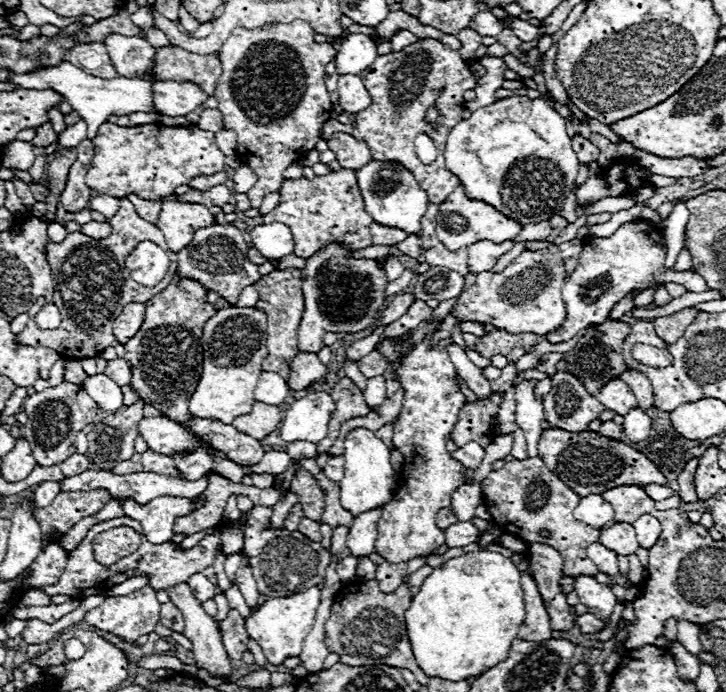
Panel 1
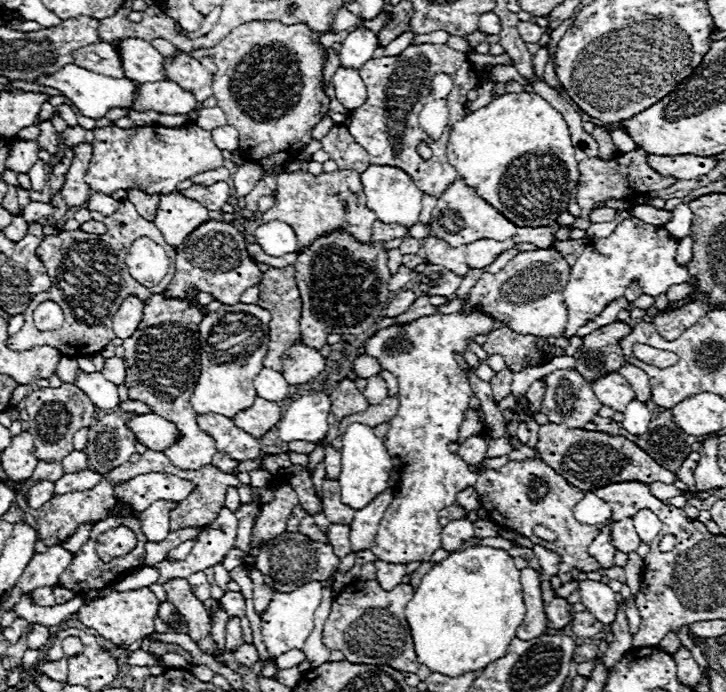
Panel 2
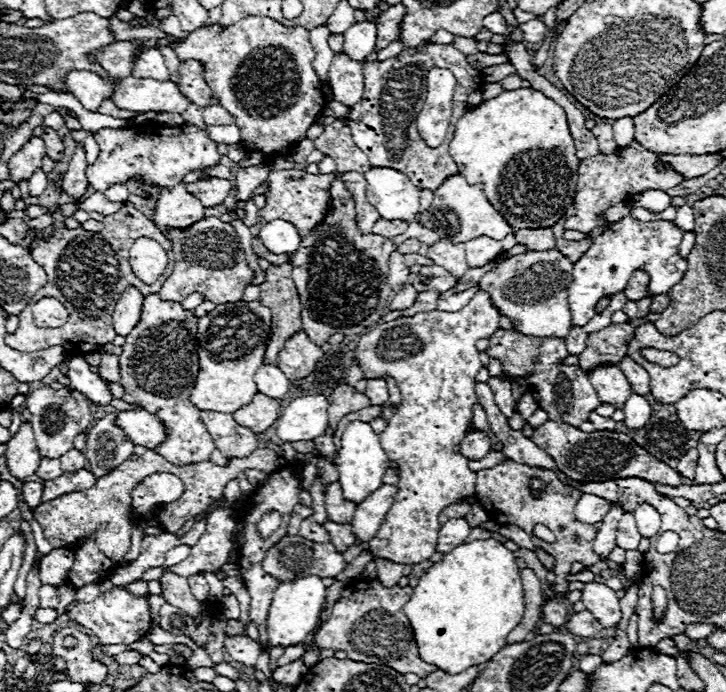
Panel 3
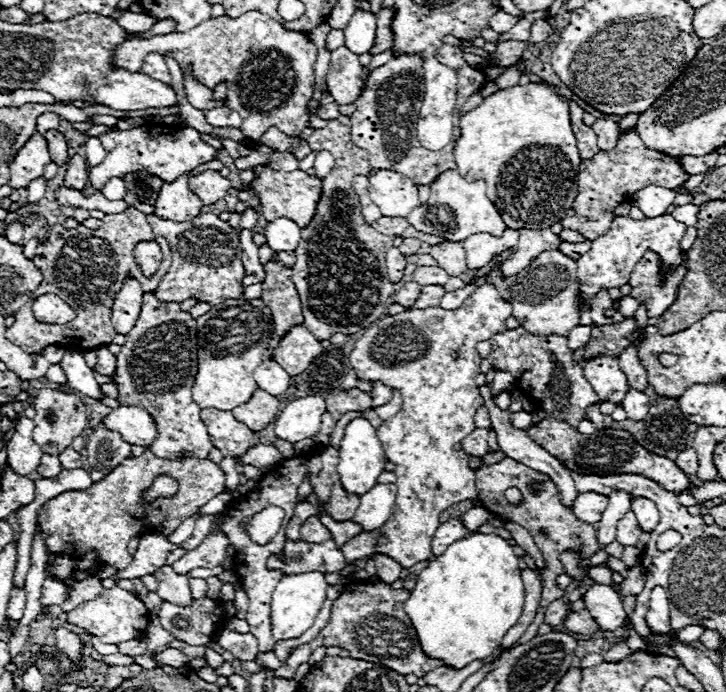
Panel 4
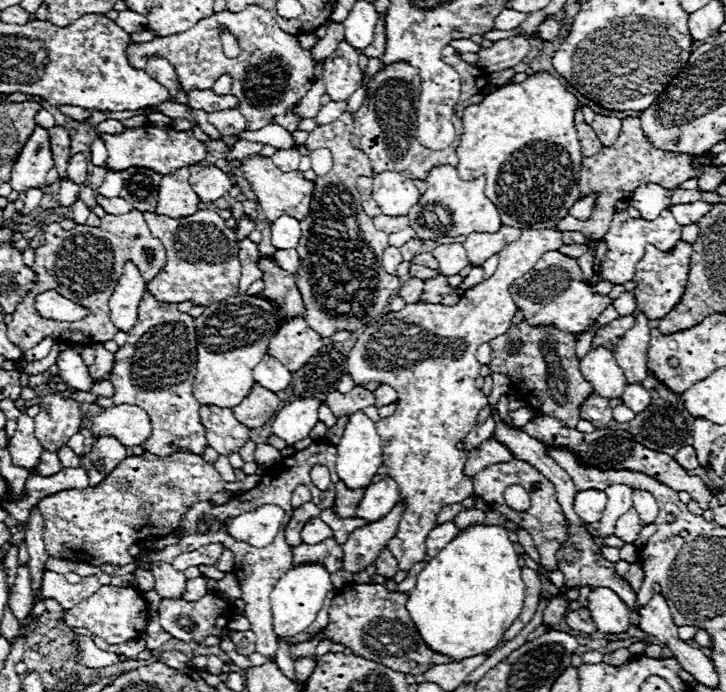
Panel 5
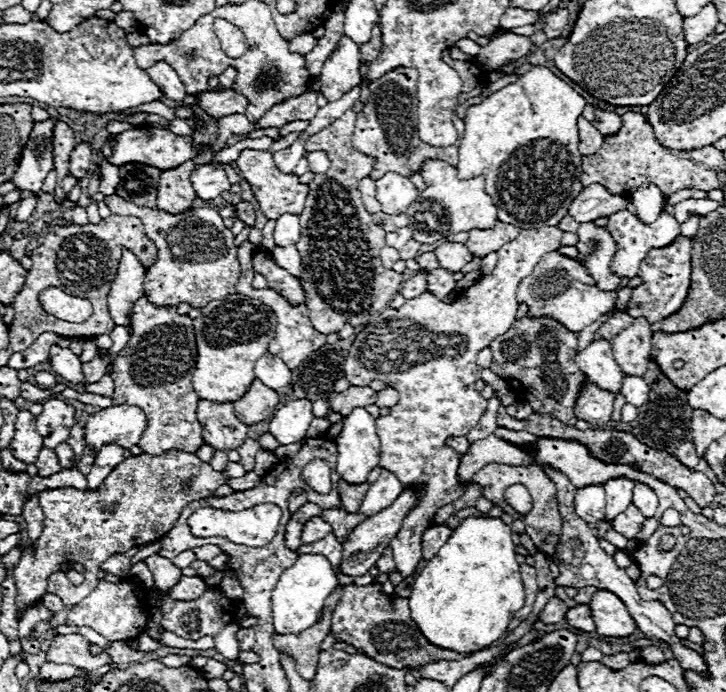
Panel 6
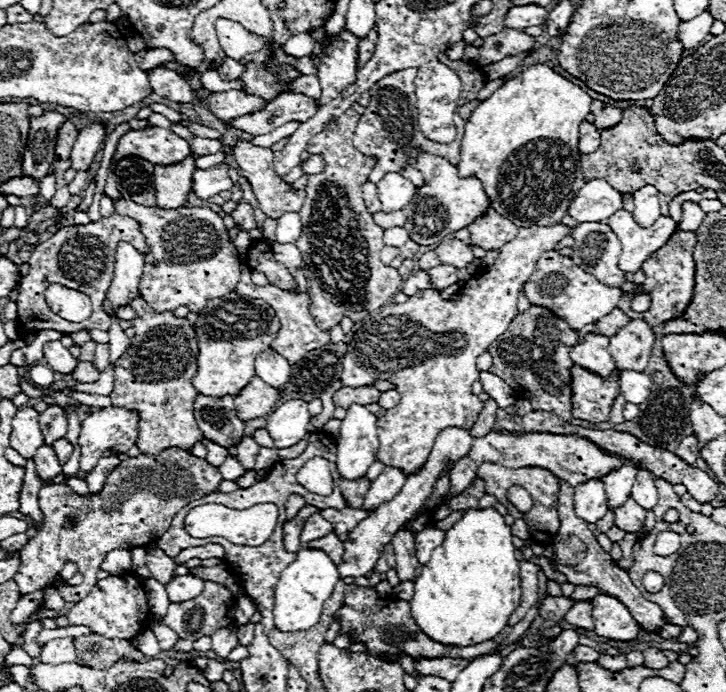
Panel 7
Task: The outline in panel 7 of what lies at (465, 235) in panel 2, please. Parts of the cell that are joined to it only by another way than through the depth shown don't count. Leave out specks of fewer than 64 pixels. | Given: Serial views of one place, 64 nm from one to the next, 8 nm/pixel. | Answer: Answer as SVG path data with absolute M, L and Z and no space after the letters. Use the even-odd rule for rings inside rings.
M420 154L414 164L422 176L424 176L424 186L418 188L416 198L404 208L406 214L406 230L414 242L420 246L430 246L430 244L440 244L446 240L450 234L466 228L472 224L476 218L480 218L488 206L490 198L486 196L482 182L478 178L460 178L458 168L450 164L448 160L434 156L434 154Z

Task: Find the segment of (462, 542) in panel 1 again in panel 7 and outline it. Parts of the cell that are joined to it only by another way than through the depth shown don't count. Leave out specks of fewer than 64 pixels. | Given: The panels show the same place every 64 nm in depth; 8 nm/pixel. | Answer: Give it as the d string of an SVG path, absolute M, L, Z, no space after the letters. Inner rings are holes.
M424 528L422 532L416 534L416 556L422 564L430 560L432 550L444 542L444 536L446 532L440 528Z

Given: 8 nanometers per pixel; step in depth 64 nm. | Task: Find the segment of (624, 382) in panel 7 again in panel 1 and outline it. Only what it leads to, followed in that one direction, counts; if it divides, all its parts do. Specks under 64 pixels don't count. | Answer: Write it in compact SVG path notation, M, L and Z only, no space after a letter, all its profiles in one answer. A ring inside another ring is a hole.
M636 408L636 410L632 410L632 414L628 414L624 418L622 430L632 442L644 442L650 434L650 426L652 426L650 416L646 412L642 412L640 408Z

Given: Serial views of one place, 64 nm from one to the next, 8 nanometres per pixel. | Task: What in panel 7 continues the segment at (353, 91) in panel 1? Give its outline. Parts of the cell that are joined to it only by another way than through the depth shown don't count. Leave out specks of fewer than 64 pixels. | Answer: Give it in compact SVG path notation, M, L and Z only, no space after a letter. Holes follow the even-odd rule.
M342 30L338 38L328 46L328 52L318 70L318 80L322 86L320 104L332 102L336 94L340 94L352 82L356 82L358 72L356 62L358 62L358 38L354 34L348 34L348 30Z

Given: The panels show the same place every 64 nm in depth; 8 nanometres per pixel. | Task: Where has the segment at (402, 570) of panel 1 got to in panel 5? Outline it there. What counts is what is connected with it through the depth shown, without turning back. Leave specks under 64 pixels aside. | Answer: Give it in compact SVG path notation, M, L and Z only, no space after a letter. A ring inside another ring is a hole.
M382 550L382 552L378 554L378 558L376 558L376 568L378 568L378 574L384 576L386 580L392 580L392 578L396 576L396 572L400 570L396 558L394 558L388 550Z

